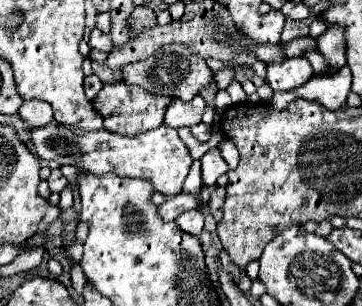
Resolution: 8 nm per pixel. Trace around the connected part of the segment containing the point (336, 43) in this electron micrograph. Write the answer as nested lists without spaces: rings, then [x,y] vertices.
[[[339,26],[327,28],[319,38],[317,38],[317,52],[323,54],[329,72],[337,72],[339,68],[345,66],[345,36]]]

